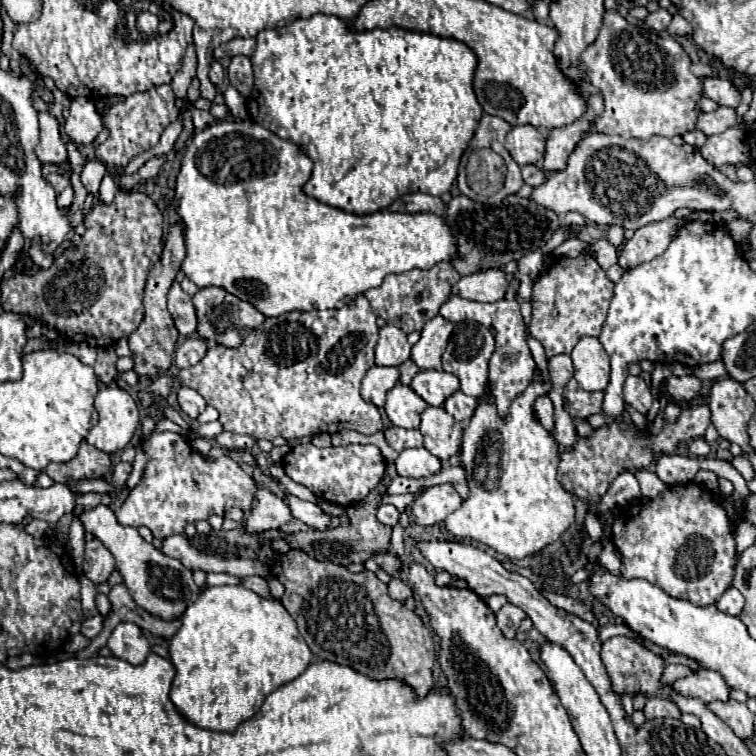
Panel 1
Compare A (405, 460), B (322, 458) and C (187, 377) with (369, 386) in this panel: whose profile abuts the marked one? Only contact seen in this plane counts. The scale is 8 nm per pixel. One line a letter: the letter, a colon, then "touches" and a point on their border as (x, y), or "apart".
A: apart
B: apart
C: touches (360, 389)

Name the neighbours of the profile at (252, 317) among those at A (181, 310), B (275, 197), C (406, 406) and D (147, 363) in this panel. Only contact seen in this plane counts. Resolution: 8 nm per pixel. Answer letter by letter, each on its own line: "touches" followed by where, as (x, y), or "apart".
A: touches (195, 313)
B: touches (235, 297)
C: apart
D: apart

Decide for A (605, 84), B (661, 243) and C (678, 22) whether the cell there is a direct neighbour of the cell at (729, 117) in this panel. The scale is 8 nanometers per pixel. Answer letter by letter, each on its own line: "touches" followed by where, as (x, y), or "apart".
A: touches (697, 120)
B: apart
C: apart

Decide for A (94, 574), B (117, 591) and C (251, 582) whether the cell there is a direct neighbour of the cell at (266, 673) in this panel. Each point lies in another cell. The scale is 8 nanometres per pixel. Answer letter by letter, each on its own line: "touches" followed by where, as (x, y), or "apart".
A: apart
B: touches (177, 629)
C: touches (255, 591)

